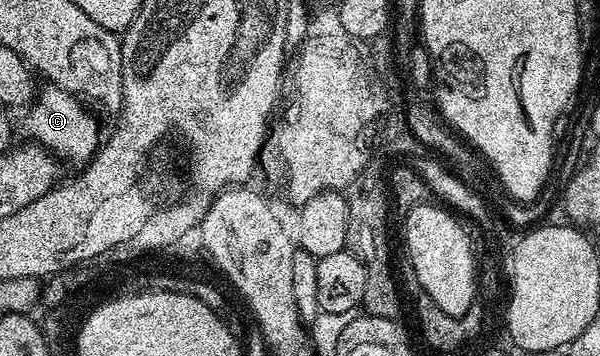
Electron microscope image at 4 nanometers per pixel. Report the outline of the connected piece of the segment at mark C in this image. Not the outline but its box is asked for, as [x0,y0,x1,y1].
[23,86,102,166]

